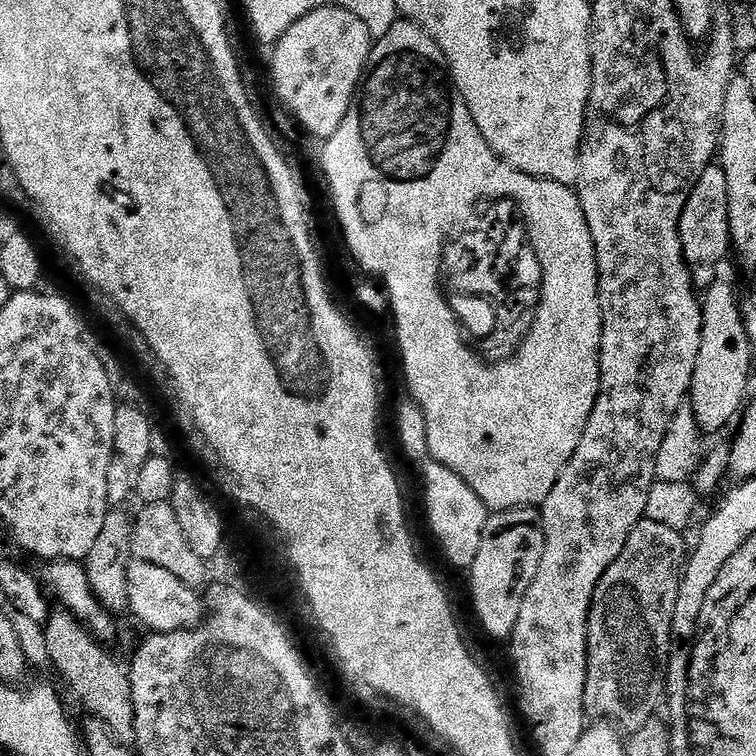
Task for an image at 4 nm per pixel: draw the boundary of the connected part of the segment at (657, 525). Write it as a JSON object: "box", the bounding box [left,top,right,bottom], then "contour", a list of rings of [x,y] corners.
{"box":[584,518,686,730],"contour":[[[647,518],[639,520],[630,530],[628,541],[622,546],[622,552],[618,554],[618,558],[614,558],[614,562],[606,570],[606,574],[602,574],[602,578],[594,590],[592,608],[588,612],[588,669],[586,670],[586,686],[584,687],[584,707],[591,715],[593,712],[596,718],[611,718],[613,721],[621,720],[622,723],[629,724],[628,728],[633,730],[642,726],[644,722],[654,716],[652,700],[658,699],[659,696],[661,699],[665,695],[666,665],[668,653],[672,650],[672,629],[674,627],[672,615],[674,614],[674,606],[678,602],[680,578],[686,563],[686,548],[684,552],[682,536],[681,530],[663,525],[662,522]]]}

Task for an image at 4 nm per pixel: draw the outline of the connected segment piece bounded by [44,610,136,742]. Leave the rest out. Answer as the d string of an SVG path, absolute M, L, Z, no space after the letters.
M56 610L56 613L49 620L46 620L44 633L46 634L46 650L51 667L53 669L56 667L60 671L61 678L76 691L77 698L84 703L84 708L88 714L101 720L112 731L117 740L121 742L131 741L135 737L136 731L134 730L134 698L132 697L128 668L125 665L120 665L104 649L107 647L85 628L84 623L67 610Z

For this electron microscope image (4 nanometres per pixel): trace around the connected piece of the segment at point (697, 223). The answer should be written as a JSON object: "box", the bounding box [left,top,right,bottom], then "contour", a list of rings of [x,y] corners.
{"box":[680,166,732,290],"contour":[[[709,166],[701,172],[698,182],[688,193],[688,201],[680,219],[680,241],[682,254],[688,268],[692,271],[692,282],[703,290],[714,282],[714,270],[718,262],[729,259],[732,235],[728,221],[728,191],[726,174],[719,166]]]}

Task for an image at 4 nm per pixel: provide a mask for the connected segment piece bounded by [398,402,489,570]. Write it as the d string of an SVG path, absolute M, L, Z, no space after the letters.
M407 402L398 412L398 434L405 452L420 462L426 498L428 520L432 523L432 532L444 551L444 556L456 568L471 569L474 558L478 558L478 546L482 542L482 530L488 520L489 513L485 504L470 489L469 484L461 476L454 474L433 460L428 453L425 416L415 403Z

